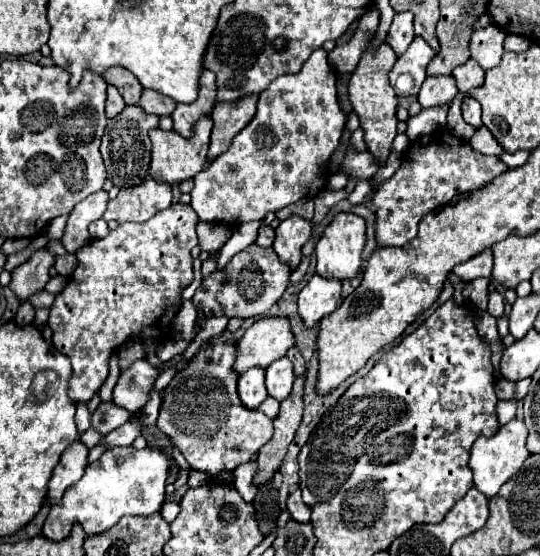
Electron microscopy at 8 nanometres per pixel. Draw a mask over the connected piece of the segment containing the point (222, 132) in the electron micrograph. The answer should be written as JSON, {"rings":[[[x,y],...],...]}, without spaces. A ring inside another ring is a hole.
{"rings":[[[246,96],[242,100],[236,100],[232,104],[216,104],[212,110],[212,136],[210,136],[210,150],[208,160],[212,162],[216,156],[228,150],[228,144],[232,144],[232,138],[254,118],[256,112],[256,96]]]}

